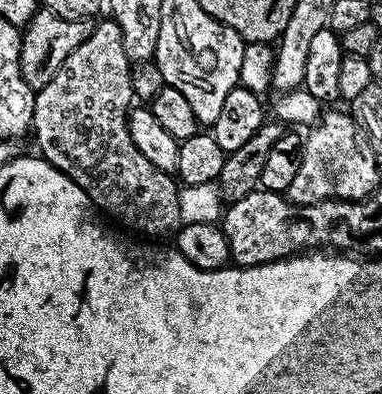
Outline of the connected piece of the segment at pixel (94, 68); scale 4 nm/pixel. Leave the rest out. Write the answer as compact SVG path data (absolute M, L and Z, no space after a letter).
M111 17L102 18L101 21L101 24L98 22L94 26L91 37L87 37L87 41L83 41L83 45L79 45L79 49L75 49L67 61L63 61L59 73L55 73L55 77L51 77L51 81L47 81L47 85L34 94L31 135L37 138L40 158L71 177L71 181L75 181L75 185L87 193L102 216L108 217L114 224L122 223L126 232L141 237L172 236L182 226L179 183L170 172L155 169L155 165L151 165L151 161L147 161L147 157L143 157L143 153L139 153L131 141L129 113L135 103L129 76L131 64L127 53L123 53L123 33L117 22Z

